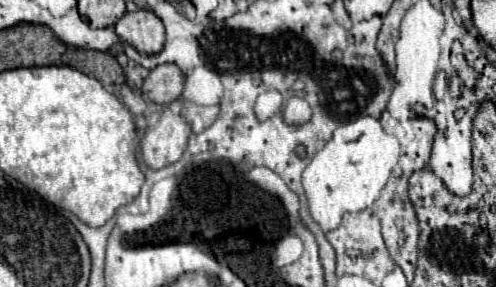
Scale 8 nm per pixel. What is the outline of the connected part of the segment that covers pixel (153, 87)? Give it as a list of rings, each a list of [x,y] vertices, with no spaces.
[[[160,64],[154,70],[150,70],[148,78],[142,84],[142,94],[150,102],[168,106],[170,102],[182,96],[184,80],[186,76],[182,74],[182,70],[176,64]]]

